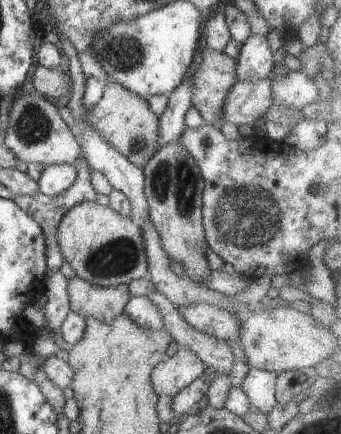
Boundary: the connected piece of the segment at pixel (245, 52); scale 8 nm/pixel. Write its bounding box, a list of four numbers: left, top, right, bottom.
[236,34,275,82]

